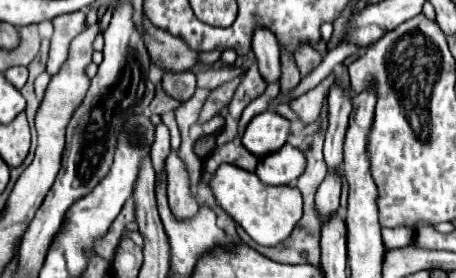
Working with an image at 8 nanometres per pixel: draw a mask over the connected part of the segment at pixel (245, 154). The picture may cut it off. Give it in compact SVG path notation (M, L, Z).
M228 142L228 144L224 144L224 146L218 146L218 148L204 160L204 178L206 178L206 174L214 174L216 168L218 168L220 164L224 164L224 162L254 172L256 166L258 166L258 156L250 154L242 144L236 144L236 142Z

